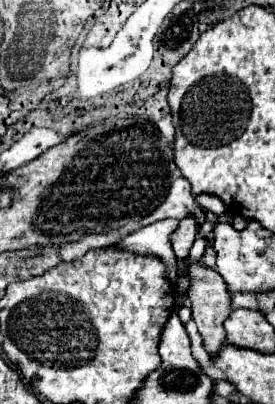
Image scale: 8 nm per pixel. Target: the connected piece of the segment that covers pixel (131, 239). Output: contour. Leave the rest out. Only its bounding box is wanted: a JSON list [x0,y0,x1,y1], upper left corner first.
[120,220,178,288]

